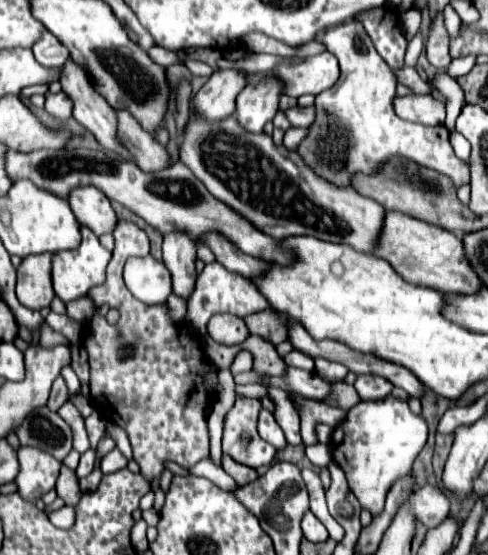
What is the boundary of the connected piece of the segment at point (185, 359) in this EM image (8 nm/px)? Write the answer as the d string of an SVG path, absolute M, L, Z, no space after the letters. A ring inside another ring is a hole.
M118 221L114 239L116 239L116 247L112 253L112 261L108 263L106 281L88 291L88 297L94 303L94 315L90 319L90 333L84 337L82 345L88 353L88 363L90 363L90 399L96 411L106 421L116 423L128 433L128 439L134 451L134 461L140 465L142 477L148 483L152 483L154 479L160 477L164 461L174 461L180 467L188 469L210 455L206 411L212 399L212 391L206 379L210 375L216 375L218 367L204 355L204 347L200 345L198 339L190 339L188 345L180 343L180 327L174 325L168 313L170 311L168 303L144 305L142 301L134 299L130 291L126 289L124 279L122 279L124 263L132 255L150 253L148 235L140 227L136 227L132 221ZM102 305L108 305L110 309L116 309L120 313L118 323L110 325L106 317L98 315L98 309Z

